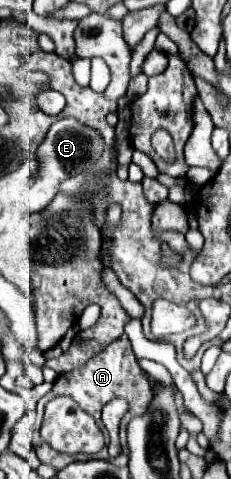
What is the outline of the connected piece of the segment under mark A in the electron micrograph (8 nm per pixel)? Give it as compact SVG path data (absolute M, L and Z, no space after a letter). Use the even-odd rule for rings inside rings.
M122 334L120 338L116 338L112 344L108 344L104 350L100 350L96 356L92 356L84 366L80 366L80 370L72 370L68 374L60 374L54 382L54 388L38 402L38 408L44 410L44 404L50 402L56 396L70 396L78 402L78 406L82 410L86 410L98 424L102 424L100 414L102 408L112 400L112 398L124 398L128 400L130 408L128 414L124 416L124 420L130 420L134 416L140 416L148 410L148 404L152 400L152 388L150 382L144 374L144 370L138 366L136 356L132 354L132 346L126 334Z

